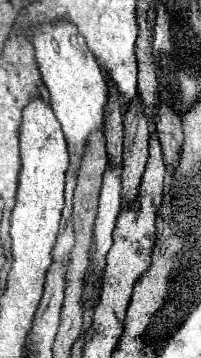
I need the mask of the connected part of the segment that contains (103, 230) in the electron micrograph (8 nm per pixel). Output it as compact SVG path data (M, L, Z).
M107 164L107 172L103 174L103 188L99 194L99 214L95 220L95 244L97 250L93 254L95 270L105 268L105 254L111 248L111 234L115 228L115 220L121 210L121 166Z

